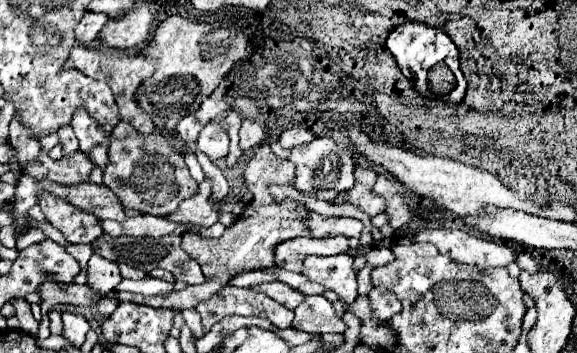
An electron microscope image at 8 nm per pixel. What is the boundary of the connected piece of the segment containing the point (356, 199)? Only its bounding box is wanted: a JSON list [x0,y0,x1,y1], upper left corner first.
[347,184,385,216]

